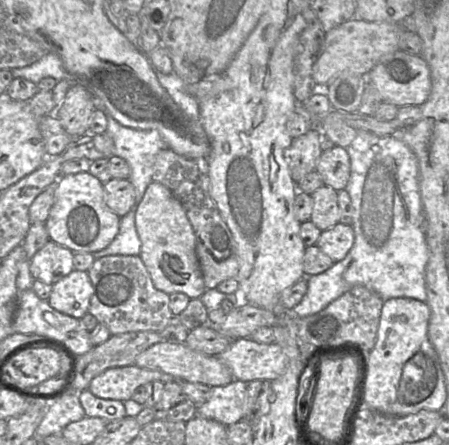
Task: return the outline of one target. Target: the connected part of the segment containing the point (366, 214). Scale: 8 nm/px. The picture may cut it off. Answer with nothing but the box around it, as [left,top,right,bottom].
[291,130,429,317]

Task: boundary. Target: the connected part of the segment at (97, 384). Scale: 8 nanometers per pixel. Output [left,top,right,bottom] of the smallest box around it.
[87,364,175,402]

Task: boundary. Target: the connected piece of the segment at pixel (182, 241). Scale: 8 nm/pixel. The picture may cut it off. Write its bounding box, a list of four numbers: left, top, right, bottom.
[135,181,206,299]

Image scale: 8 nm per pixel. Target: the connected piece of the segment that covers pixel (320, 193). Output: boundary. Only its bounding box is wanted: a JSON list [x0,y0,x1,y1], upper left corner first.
[310,184,339,231]

